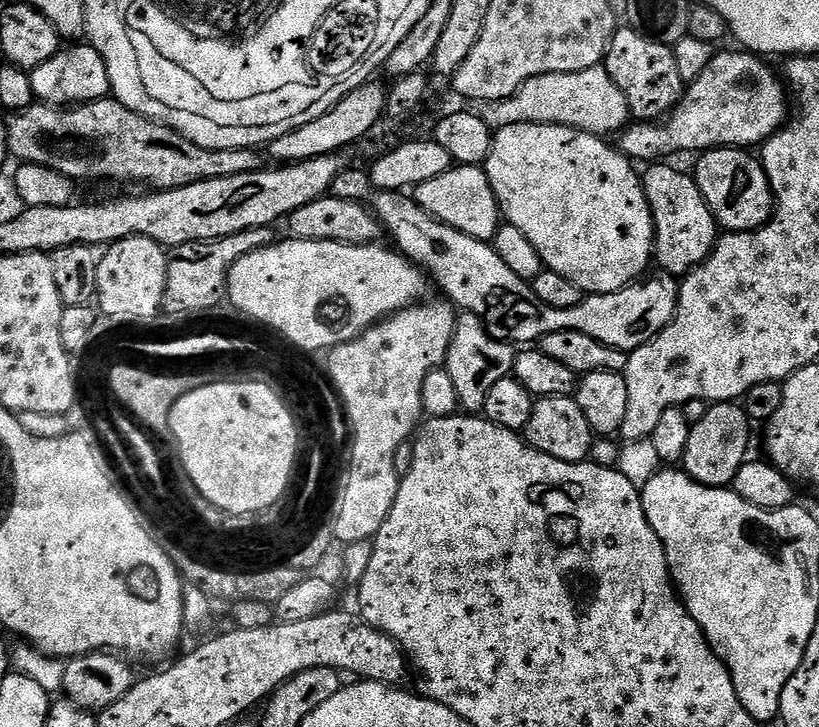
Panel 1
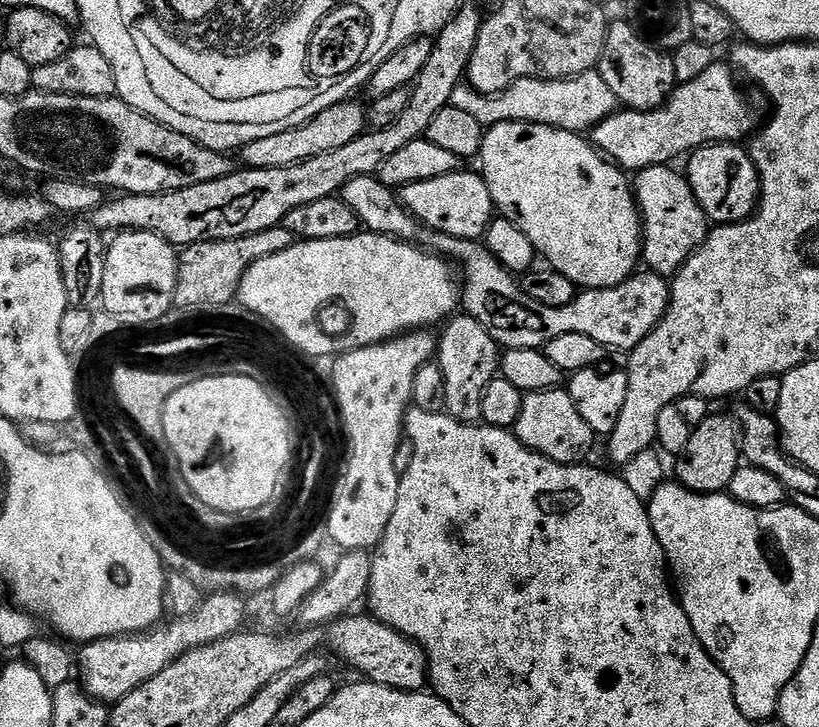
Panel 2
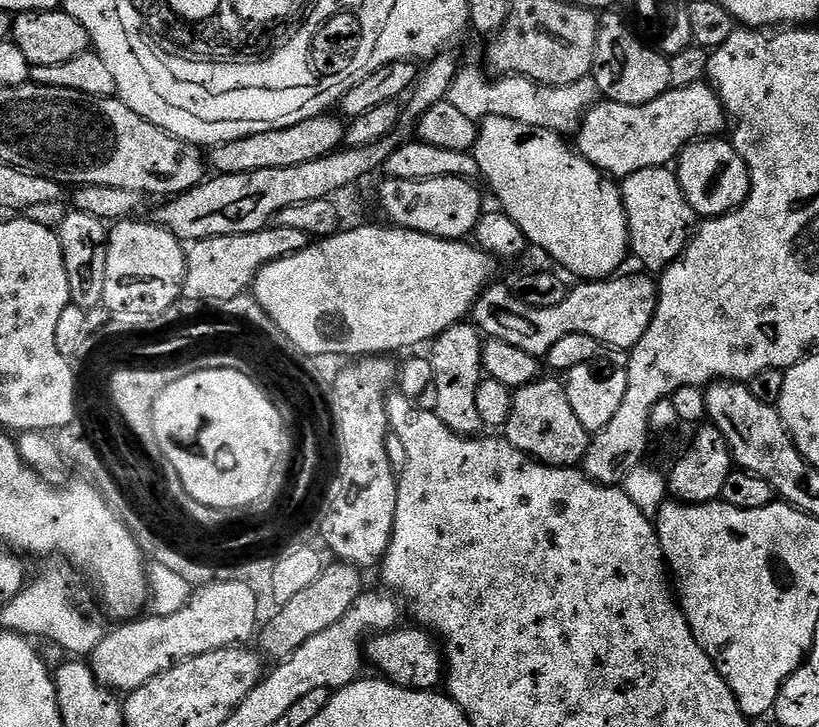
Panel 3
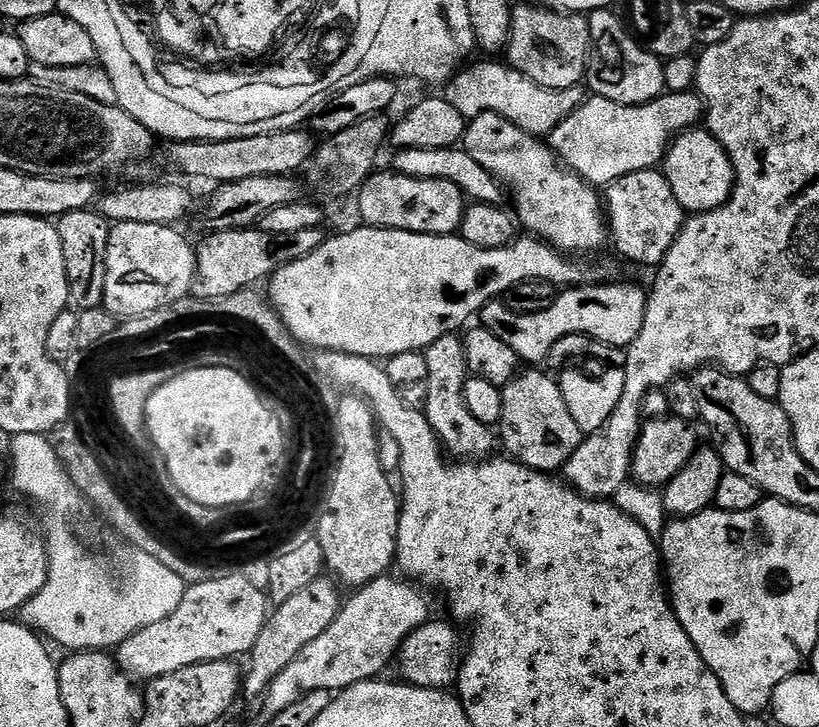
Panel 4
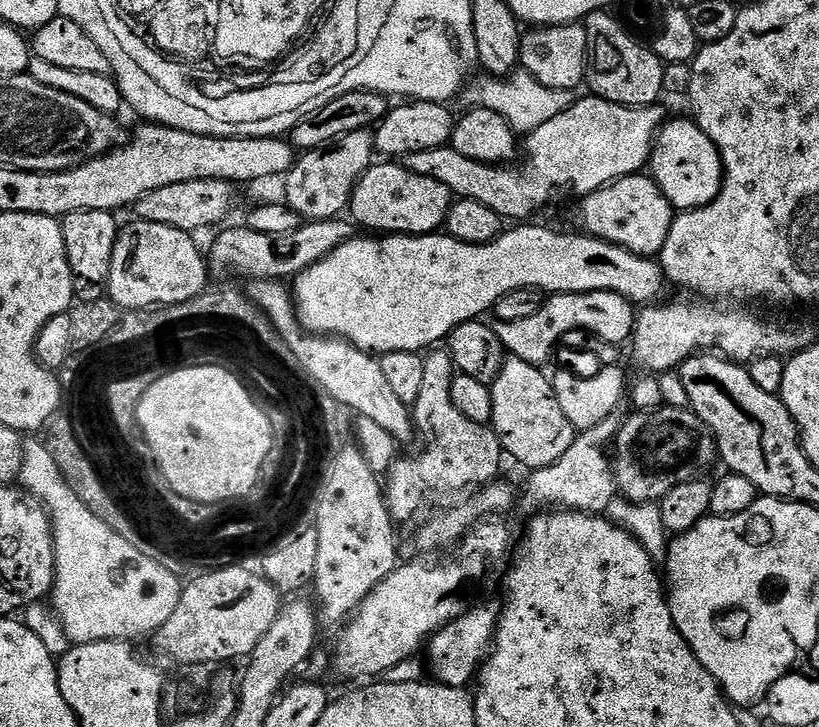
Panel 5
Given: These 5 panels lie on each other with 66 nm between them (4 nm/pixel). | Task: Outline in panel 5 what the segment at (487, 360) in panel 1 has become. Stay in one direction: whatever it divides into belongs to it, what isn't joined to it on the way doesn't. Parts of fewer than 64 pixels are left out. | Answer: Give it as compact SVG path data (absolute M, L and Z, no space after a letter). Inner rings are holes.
M432 350L424 356L422 390L418 390L416 403L410 408L410 419L418 440L420 436L424 443L424 453L408 456L405 460L397 458L386 473L384 500L393 521L412 520L423 510L424 504L434 503L439 496L452 496L467 488L476 490L499 477L496 475L500 472L502 457L500 439L489 425L470 422L470 418L454 406L450 386L455 375L456 367L447 350Z

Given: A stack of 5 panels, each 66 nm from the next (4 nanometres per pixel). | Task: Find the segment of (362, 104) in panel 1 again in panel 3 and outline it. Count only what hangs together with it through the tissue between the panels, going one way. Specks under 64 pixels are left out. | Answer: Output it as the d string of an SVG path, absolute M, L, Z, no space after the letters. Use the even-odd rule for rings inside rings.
M321 114L306 118L294 126L286 126L282 130L266 130L262 134L250 134L246 138L232 140L229 144L217 144L211 149L211 171L222 176L233 176L254 170L302 166L302 162L314 162L318 158L329 156L344 144L346 131L345 121L339 115L332 115Z

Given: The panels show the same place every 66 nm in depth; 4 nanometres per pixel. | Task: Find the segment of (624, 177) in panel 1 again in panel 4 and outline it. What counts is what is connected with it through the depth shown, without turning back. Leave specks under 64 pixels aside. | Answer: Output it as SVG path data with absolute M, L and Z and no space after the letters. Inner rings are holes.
M483 112L468 121L468 128L464 131L462 147L465 152L492 175L505 189L512 191L512 200L516 203L514 215L521 225L529 228L533 237L539 238L546 244L565 254L580 254L576 252L596 252L610 240L608 217L605 205L593 185L587 184L571 168L559 163L551 147L543 139L526 134L514 122L502 118L498 114Z

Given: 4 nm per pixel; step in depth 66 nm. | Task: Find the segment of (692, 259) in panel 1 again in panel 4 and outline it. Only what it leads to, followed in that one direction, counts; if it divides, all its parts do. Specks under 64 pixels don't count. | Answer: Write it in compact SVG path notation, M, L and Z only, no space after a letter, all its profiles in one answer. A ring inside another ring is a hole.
M656 168L638 170L634 174L626 174L618 178L606 188L606 215L611 243L632 264L645 264L649 270L655 269L666 258L670 246L678 238L682 226L686 222L684 207L674 198L674 190L670 190L670 182L664 177L663 171Z

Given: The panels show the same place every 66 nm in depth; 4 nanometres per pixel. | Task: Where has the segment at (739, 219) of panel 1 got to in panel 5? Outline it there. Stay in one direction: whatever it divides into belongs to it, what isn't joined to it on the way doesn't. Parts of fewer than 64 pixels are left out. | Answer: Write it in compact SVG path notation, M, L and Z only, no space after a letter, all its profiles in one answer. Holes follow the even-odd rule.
M669 119L665 123L652 146L650 161L652 179L656 181L662 194L666 194L673 209L680 212L691 212L694 208L714 202L714 198L718 198L724 185L724 163L720 151L708 135L696 125L695 119L687 119Z

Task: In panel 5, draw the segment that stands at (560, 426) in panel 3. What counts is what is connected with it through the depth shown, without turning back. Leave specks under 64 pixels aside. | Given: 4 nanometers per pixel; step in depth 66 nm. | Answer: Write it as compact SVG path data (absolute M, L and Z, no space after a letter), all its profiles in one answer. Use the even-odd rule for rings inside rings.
M509 355L498 378L490 387L493 402L490 427L500 439L500 447L507 455L509 452L518 463L525 464L528 470L535 470L558 462L558 458L570 450L578 430L570 418L562 414L562 406L558 406L549 373L544 373L535 364L522 362L522 358Z

